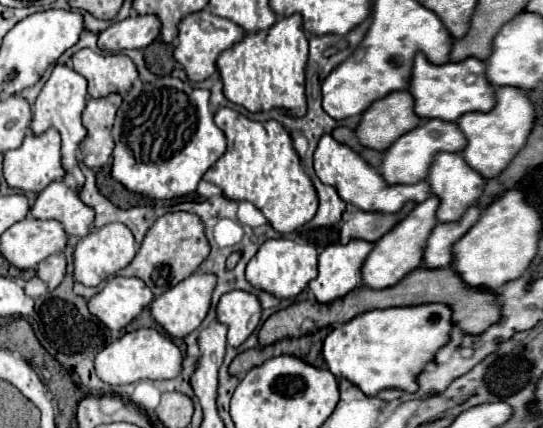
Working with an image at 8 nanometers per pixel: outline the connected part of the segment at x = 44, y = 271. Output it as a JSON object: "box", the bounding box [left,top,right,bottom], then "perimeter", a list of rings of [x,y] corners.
{"box":[37,252,65,288],"perimeter":[[[59,252],[59,254],[53,254],[49,258],[45,258],[39,268],[37,268],[37,276],[41,280],[47,282],[49,288],[57,288],[61,282],[63,282],[63,276],[65,276],[65,256]]]}

